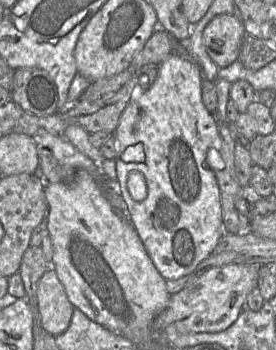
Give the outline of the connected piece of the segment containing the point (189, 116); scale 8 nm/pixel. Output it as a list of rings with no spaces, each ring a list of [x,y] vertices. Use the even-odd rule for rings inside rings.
[[[171,54],[164,61],[158,65],[157,77],[148,90],[140,89],[137,86],[132,94],[131,100],[124,112],[122,113],[118,126],[114,132],[114,139],[116,145],[116,171],[117,181],[120,187],[120,193],[125,201],[130,220],[135,228],[140,240],[142,241],[148,255],[150,256],[154,266],[160,275],[166,280],[178,280],[185,277],[196,270],[198,265],[204,261],[216,248],[219,240],[223,235],[223,220],[222,220],[222,207],[221,196],[218,183],[216,180],[215,172],[210,168],[207,163],[207,152],[210,148],[215,147],[220,150],[220,141],[218,134],[218,122],[214,115],[207,110],[202,100],[202,81],[204,76],[200,67],[189,57],[181,56],[180,54]],[[137,171],[143,174],[147,186],[147,196],[142,201],[135,201],[127,188],[128,175]]]

